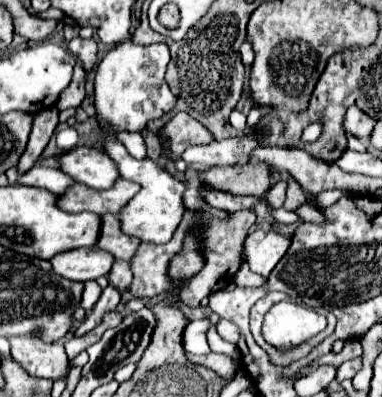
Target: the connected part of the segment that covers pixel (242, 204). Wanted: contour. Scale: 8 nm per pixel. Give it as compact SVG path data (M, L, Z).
M199 187L199 189L201 189L201 193L205 195L205 201L211 207L217 207L217 209L223 209L223 211L229 211L229 213L235 213L235 211L241 211L241 209L251 209L255 203L261 201L257 197L237 197L237 195L229 195L225 191L209 189L209 187Z

